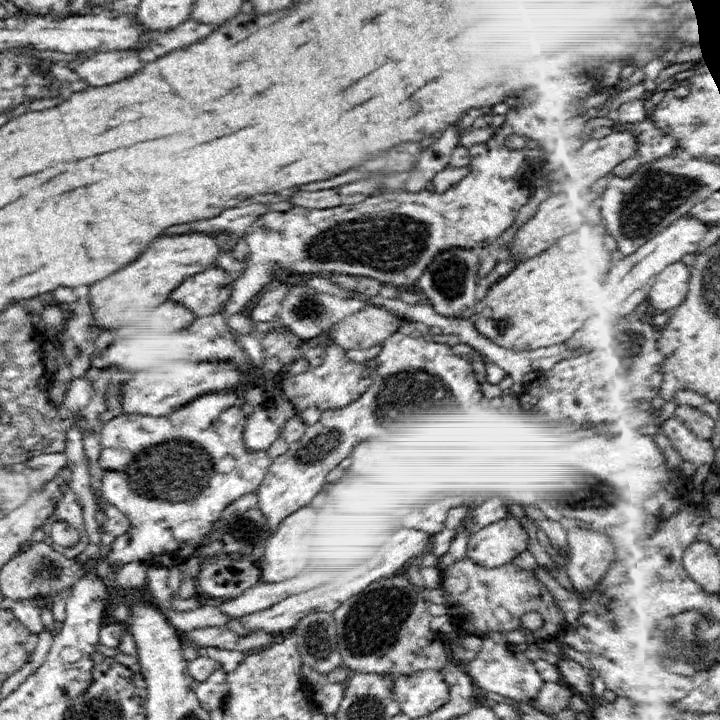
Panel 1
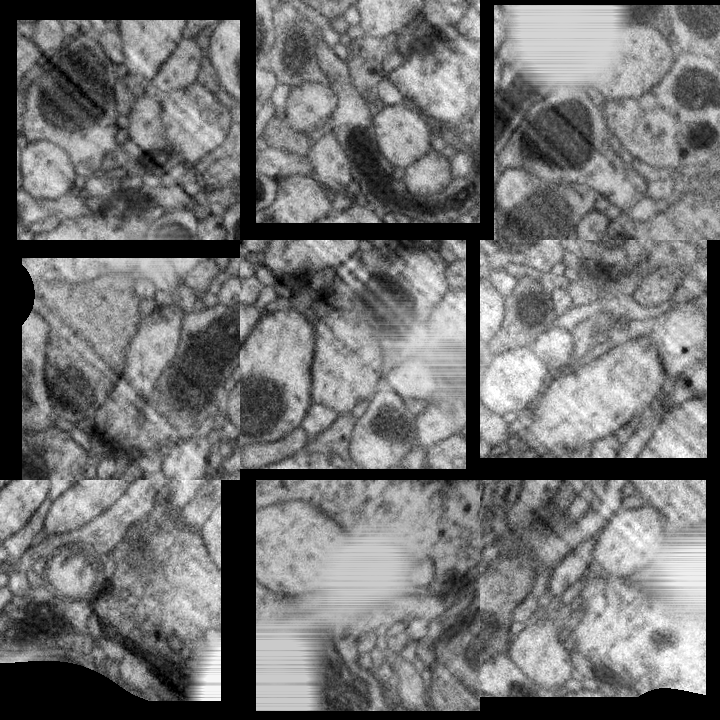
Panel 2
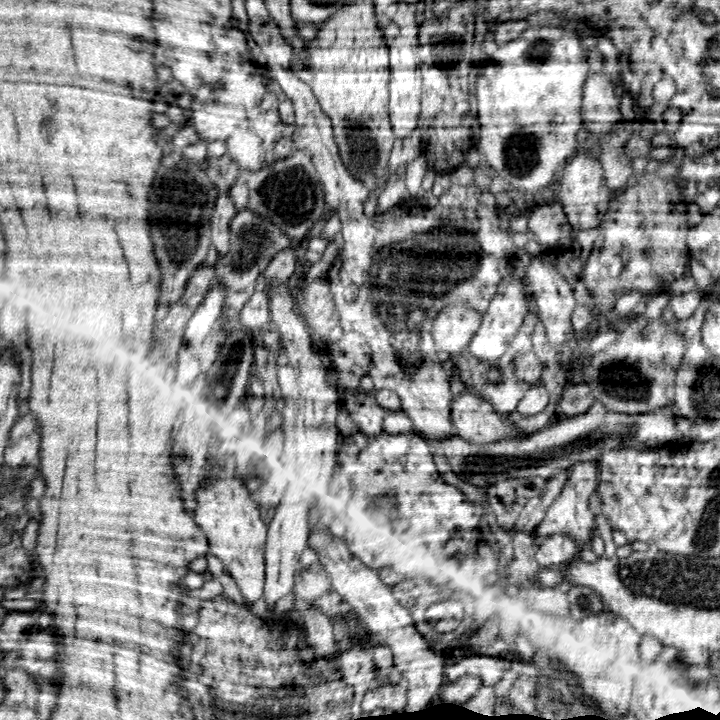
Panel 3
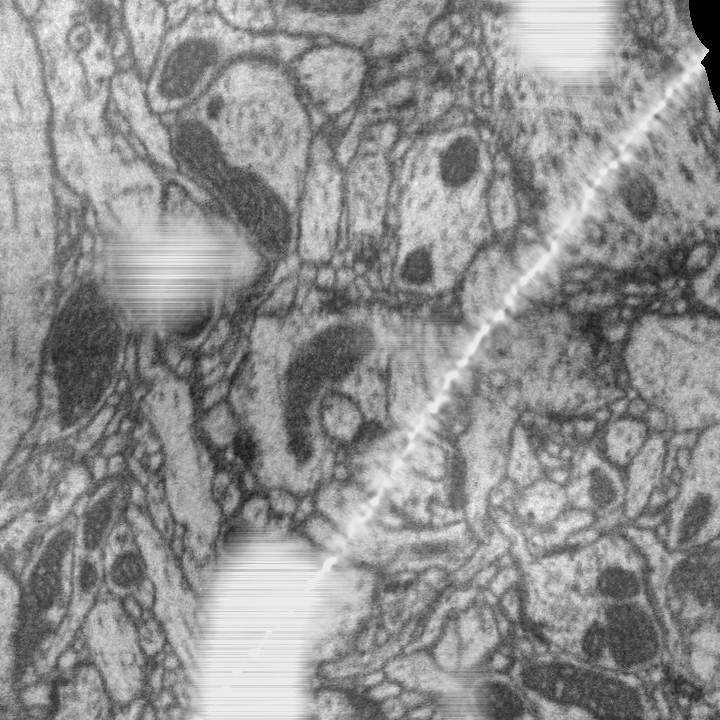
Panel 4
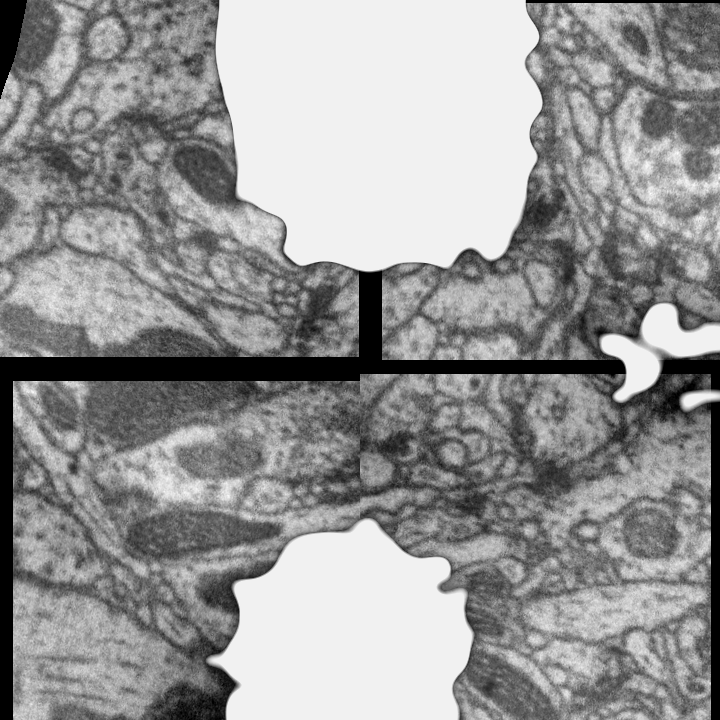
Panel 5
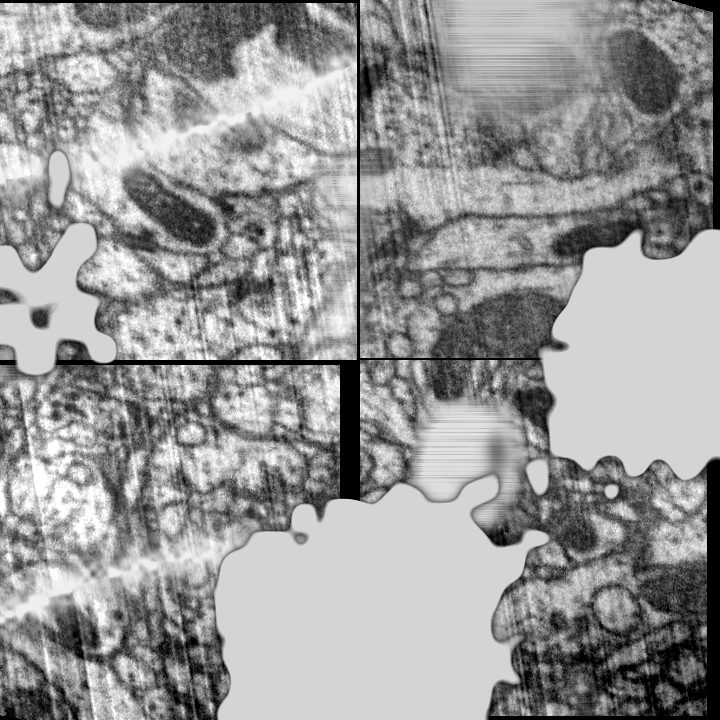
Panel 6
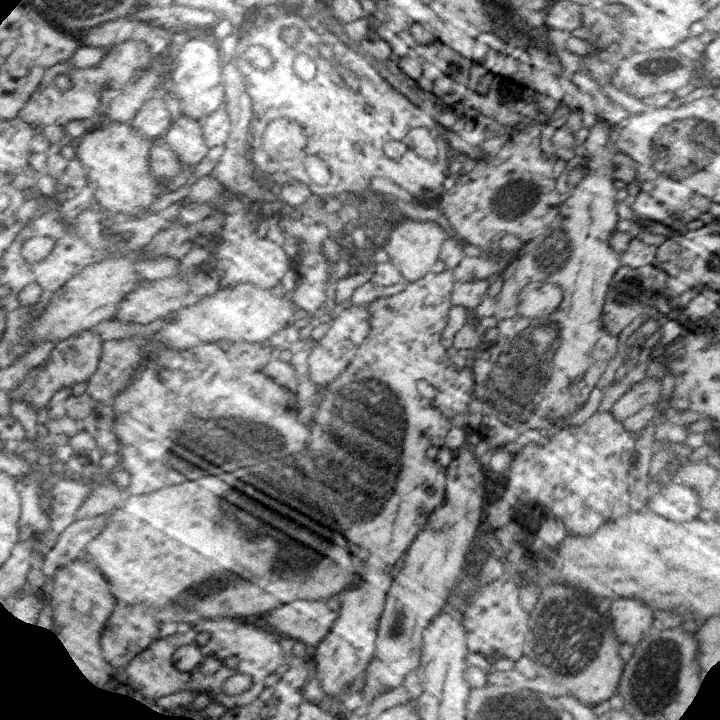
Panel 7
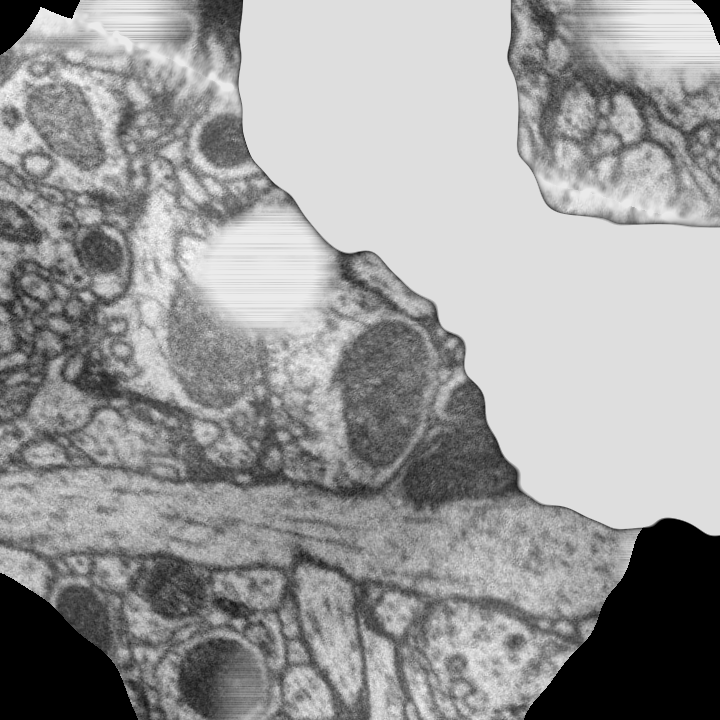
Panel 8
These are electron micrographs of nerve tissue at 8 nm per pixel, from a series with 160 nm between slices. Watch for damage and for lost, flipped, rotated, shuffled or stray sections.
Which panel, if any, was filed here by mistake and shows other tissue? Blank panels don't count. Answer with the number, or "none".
2

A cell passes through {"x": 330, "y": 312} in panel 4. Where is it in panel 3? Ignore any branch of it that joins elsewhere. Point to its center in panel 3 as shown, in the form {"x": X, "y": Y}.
{"x": 398, "y": 268}

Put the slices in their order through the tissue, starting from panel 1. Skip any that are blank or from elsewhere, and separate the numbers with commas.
1, 3, 4, 5, 6, 7, 8

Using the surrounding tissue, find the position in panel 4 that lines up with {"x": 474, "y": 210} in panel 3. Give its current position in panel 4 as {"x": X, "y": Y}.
{"x": 383, "y": 306}

